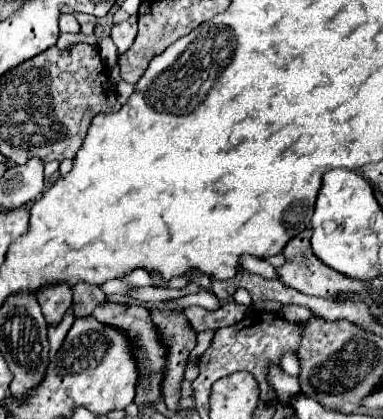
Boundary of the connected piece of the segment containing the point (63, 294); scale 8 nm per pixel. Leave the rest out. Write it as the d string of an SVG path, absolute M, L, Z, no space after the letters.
M44 287L42 291L38 291L36 299L42 307L46 325L54 327L62 321L64 313L70 309L72 291L70 291L70 287Z

